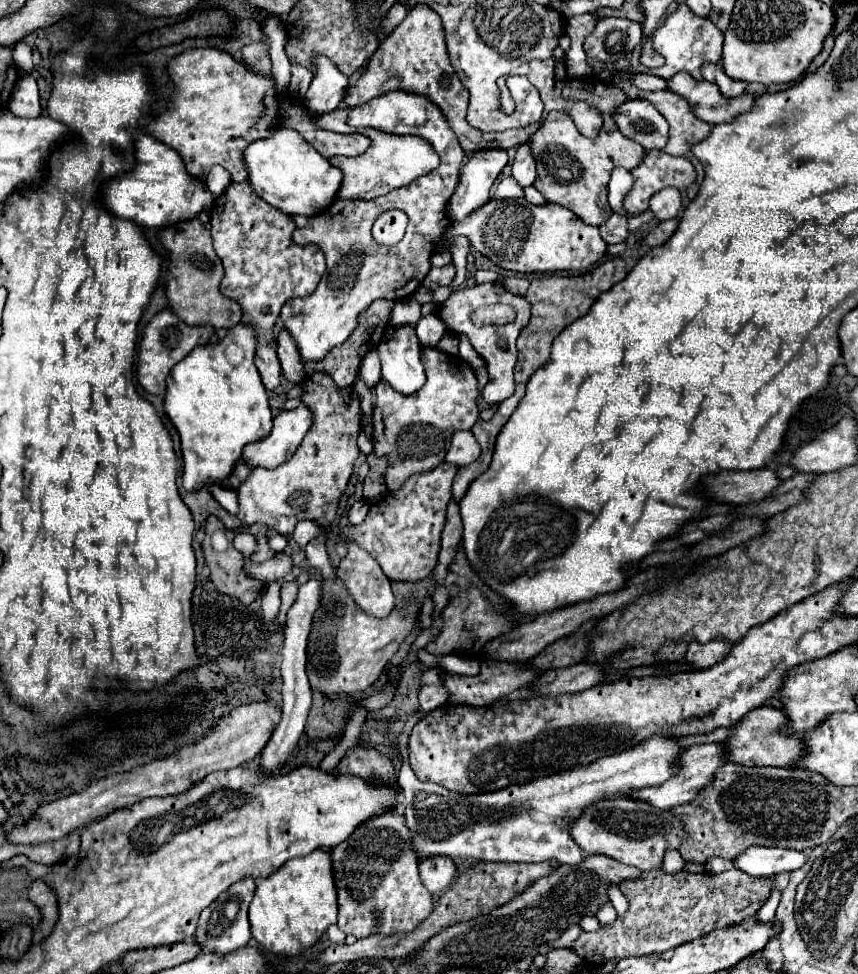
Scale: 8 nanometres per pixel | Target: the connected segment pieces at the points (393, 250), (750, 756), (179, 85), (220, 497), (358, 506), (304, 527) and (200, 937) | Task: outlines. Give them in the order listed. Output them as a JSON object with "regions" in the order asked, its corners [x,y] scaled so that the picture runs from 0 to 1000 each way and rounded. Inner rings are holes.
{"regions":[[[[469,92],[466,94],[452,94],[452,97],[438,101],[429,107],[415,109],[406,115],[403,125],[413,131],[422,129],[422,131],[438,131],[438,133],[445,133],[445,136],[452,136],[452,138],[464,138],[464,140],[483,138],[483,140],[494,142],[513,158],[513,170],[497,181],[480,185],[480,189],[476,189],[471,193],[464,193],[464,195],[457,195],[457,197],[452,197],[452,201],[443,201],[443,203],[436,203],[431,207],[424,207],[424,205],[389,205],[389,209],[382,216],[378,216],[371,222],[359,224],[359,230],[354,234],[347,234],[340,240],[340,246],[345,251],[361,251],[361,248],[371,251],[378,257],[380,273],[382,273],[380,281],[375,283],[375,287],[371,292],[371,296],[357,306],[336,308],[329,316],[329,322],[326,322],[333,339],[340,341],[343,349],[347,351],[347,359],[350,359],[354,372],[375,370],[387,357],[396,355],[410,343],[410,339],[415,337],[417,322],[422,318],[427,318],[436,308],[443,308],[443,306],[445,308],[462,308],[462,300],[464,300],[464,306],[473,306],[492,292],[494,283],[499,281],[501,263],[508,257],[508,248],[513,248],[520,242],[520,236],[527,232],[527,226],[520,220],[520,211],[522,211],[522,205],[527,203],[527,199],[531,195],[531,189],[534,189],[534,183],[536,183],[536,172],[538,172],[538,166],[541,166],[541,154],[536,152],[527,131],[517,123],[520,121],[515,119],[513,111],[506,109],[499,101],[485,99],[485,97],[478,97],[478,94],[469,94]],[[457,214],[473,218],[478,228],[476,228],[471,244],[464,251],[443,253],[434,244],[431,236],[434,236],[436,226],[445,218],[457,216]]],[[[886,725],[872,731],[851,752],[851,756],[844,760],[848,764],[848,782],[860,782],[860,784],[872,784],[872,786],[909,786],[916,789],[921,786],[935,772],[935,760],[923,758],[909,752],[909,747],[916,743],[916,737],[911,729],[897,727],[897,725]]],[[[226,49],[212,53],[196,64],[196,78],[203,86],[198,109],[177,120],[170,129],[170,136],[193,150],[203,152],[214,164],[217,177],[235,187],[245,172],[252,168],[259,168],[268,177],[270,187],[289,185],[282,162],[284,152],[301,142],[315,140],[326,123],[350,136],[354,144],[359,144],[378,162],[420,160],[431,150],[431,144],[427,140],[401,140],[371,131],[366,127],[366,121],[352,107],[345,107],[338,99],[324,101],[324,97],[319,94],[317,78],[308,80],[289,76],[284,66],[277,66],[268,55],[259,51]]],[[[247,497],[242,503],[261,524],[266,524],[268,528],[277,526],[277,505],[275,503],[268,503],[268,501],[261,501],[261,499],[254,499],[254,497]]],[[[424,513],[413,515],[413,517],[410,517],[410,522],[406,524],[406,536],[408,536],[410,540],[422,538],[422,536],[424,536],[424,532],[427,532],[427,526],[429,526],[429,517],[427,517]]],[[[350,536],[347,540],[345,540],[345,544],[343,544],[343,548],[340,548],[340,552],[343,552],[343,556],[347,559],[347,561],[357,561],[364,552],[368,552],[371,548],[373,548],[373,540],[368,540],[366,536]]],[[[287,899],[284,903],[277,903],[275,908],[270,908],[270,912],[266,912],[263,916],[259,916],[242,932],[235,934],[233,938],[233,947],[231,947],[231,955],[226,959],[226,965],[238,973],[238,977],[247,977],[247,979],[266,979],[275,973],[282,973],[289,969],[291,965],[291,949],[289,949],[289,930],[294,926],[296,920],[296,901]]]]}

